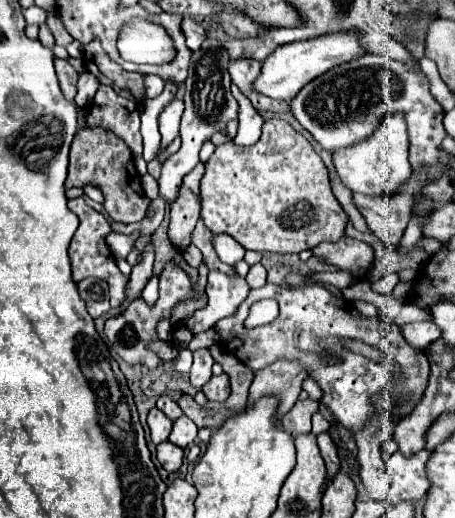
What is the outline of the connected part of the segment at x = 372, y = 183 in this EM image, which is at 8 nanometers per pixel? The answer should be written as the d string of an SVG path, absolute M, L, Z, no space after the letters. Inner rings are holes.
M390 110L380 122L380 126L374 130L374 134L348 148L334 150L332 162L342 184L348 186L352 192L378 196L400 188L412 172L408 162L408 132L406 132L404 116L396 110Z

